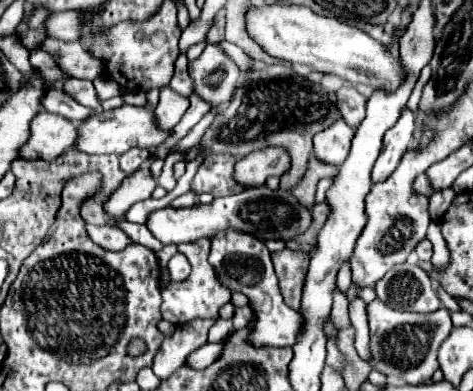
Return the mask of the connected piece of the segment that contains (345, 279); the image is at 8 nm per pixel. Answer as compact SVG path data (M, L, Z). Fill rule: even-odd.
M345 260L337 272L337 286L341 292L345 292L351 284L351 266L349 266L349 260Z

